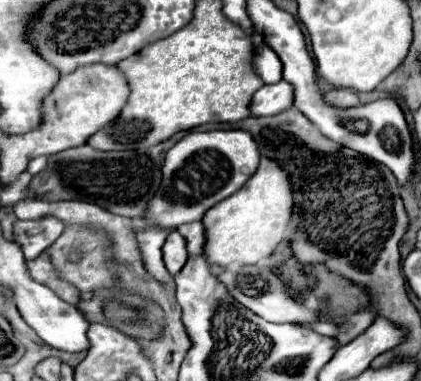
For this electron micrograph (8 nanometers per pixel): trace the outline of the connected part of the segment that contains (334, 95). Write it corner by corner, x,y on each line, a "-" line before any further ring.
331,89
327,95
325,95
325,103
331,105
331,107
357,107
359,105
359,99
353,91
347,91
347,89

